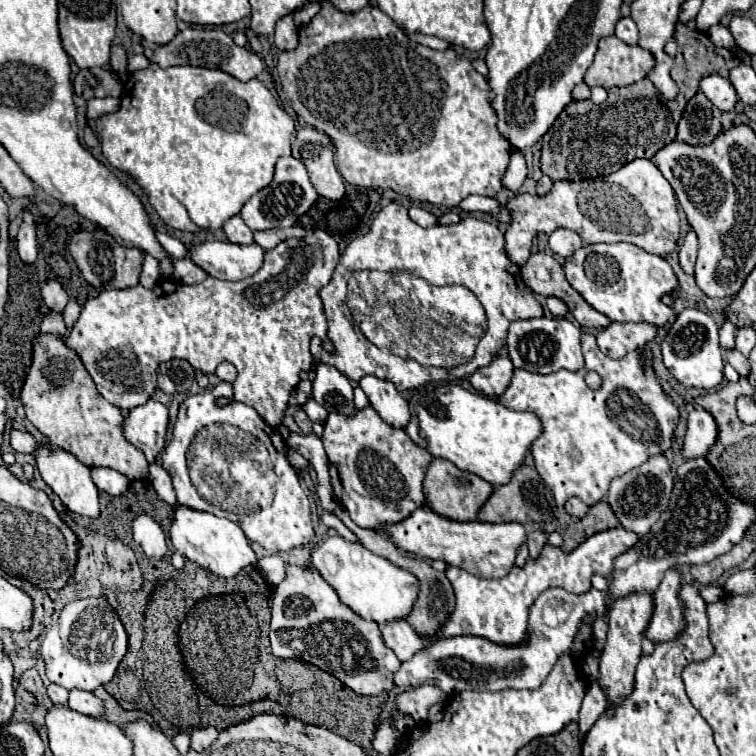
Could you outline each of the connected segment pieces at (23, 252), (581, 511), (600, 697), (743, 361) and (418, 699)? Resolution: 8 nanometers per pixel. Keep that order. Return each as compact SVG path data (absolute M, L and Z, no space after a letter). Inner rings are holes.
M24 209L24 213L22 213L22 223L20 223L20 229L18 229L16 247L18 247L18 255L24 263L32 265L36 261L36 255L38 255L36 225L34 225L34 215L32 215L30 209Z
M570 497L568 501L566 501L566 505L564 505L564 509L566 509L566 513L568 515L572 515L572 517L584 517L586 515L586 511L588 511L588 507L580 501L580 499L576 499L576 497Z
M592 683L586 691L586 697L584 697L582 707L580 707L580 721L578 721L580 743L584 743L584 737L588 735L588 729L592 729L596 719L602 715L604 707L606 707L606 697L604 697L602 689L598 687L598 683Z
M732 349L732 351L724 351L724 359L740 373L740 375L748 375L750 373L750 365L748 365L748 359L740 353L740 351L736 351L736 349Z
M420 685L412 691L404 691L396 697L396 707L404 713L410 713L416 723L426 721L428 717L428 707L434 703L446 703L448 695L432 685Z

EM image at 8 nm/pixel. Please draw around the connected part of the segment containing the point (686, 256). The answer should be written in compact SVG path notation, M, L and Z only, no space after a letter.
M690 229L688 235L684 237L678 255L680 255L680 267L686 275L694 275L694 263L696 263L696 249L698 249L698 239L696 233Z

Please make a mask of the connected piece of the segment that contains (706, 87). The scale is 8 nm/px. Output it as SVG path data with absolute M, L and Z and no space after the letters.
M708 75L700 81L700 91L720 109L720 111L732 111L738 95L732 83L726 77L720 75Z

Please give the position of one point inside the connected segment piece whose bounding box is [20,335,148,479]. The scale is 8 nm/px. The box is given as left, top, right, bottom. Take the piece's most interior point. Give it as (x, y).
(60, 399)

